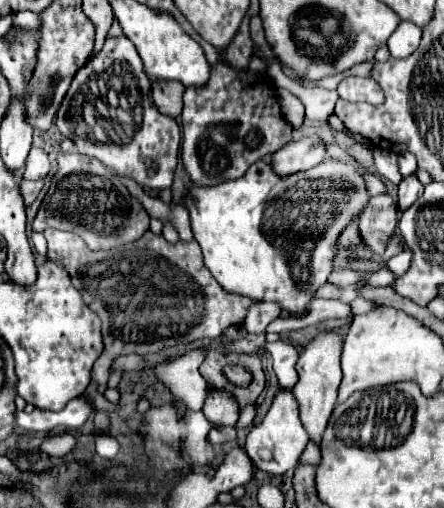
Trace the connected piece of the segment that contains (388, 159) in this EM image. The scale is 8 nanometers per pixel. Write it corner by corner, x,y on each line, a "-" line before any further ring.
374,149
374,169
368,169
368,167
364,167
364,169
366,169
366,173
378,173
378,175
390,179
394,185
398,185
402,181
394,151

